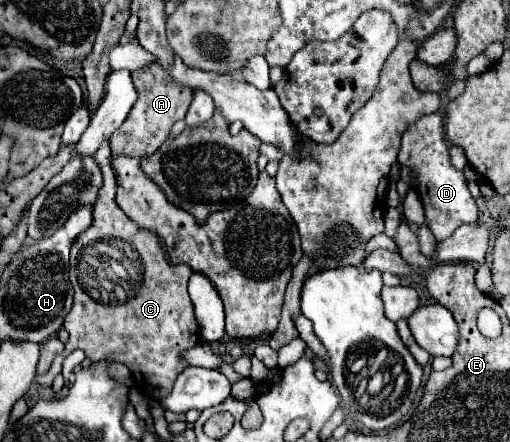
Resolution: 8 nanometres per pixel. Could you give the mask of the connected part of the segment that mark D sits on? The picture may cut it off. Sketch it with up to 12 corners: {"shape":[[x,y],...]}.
{"shape":[[443,119],[409,125],[399,163],[415,171],[435,237],[477,223],[477,203],[449,161]]}

